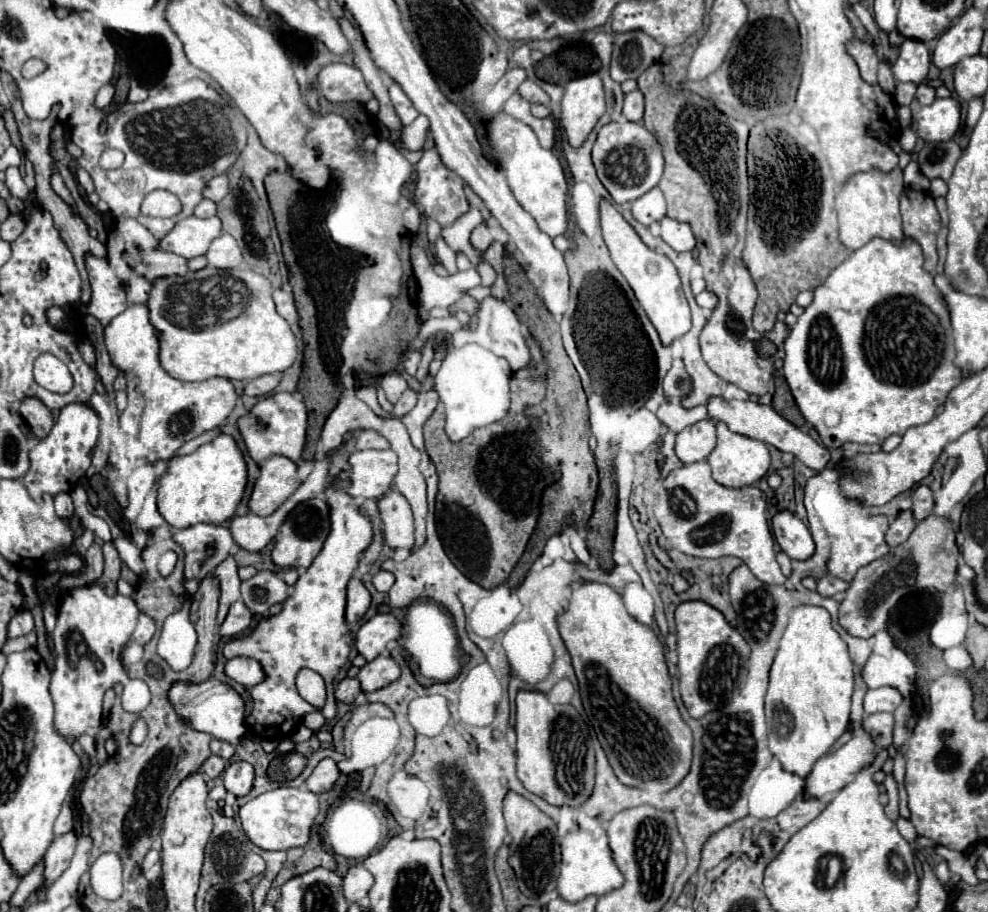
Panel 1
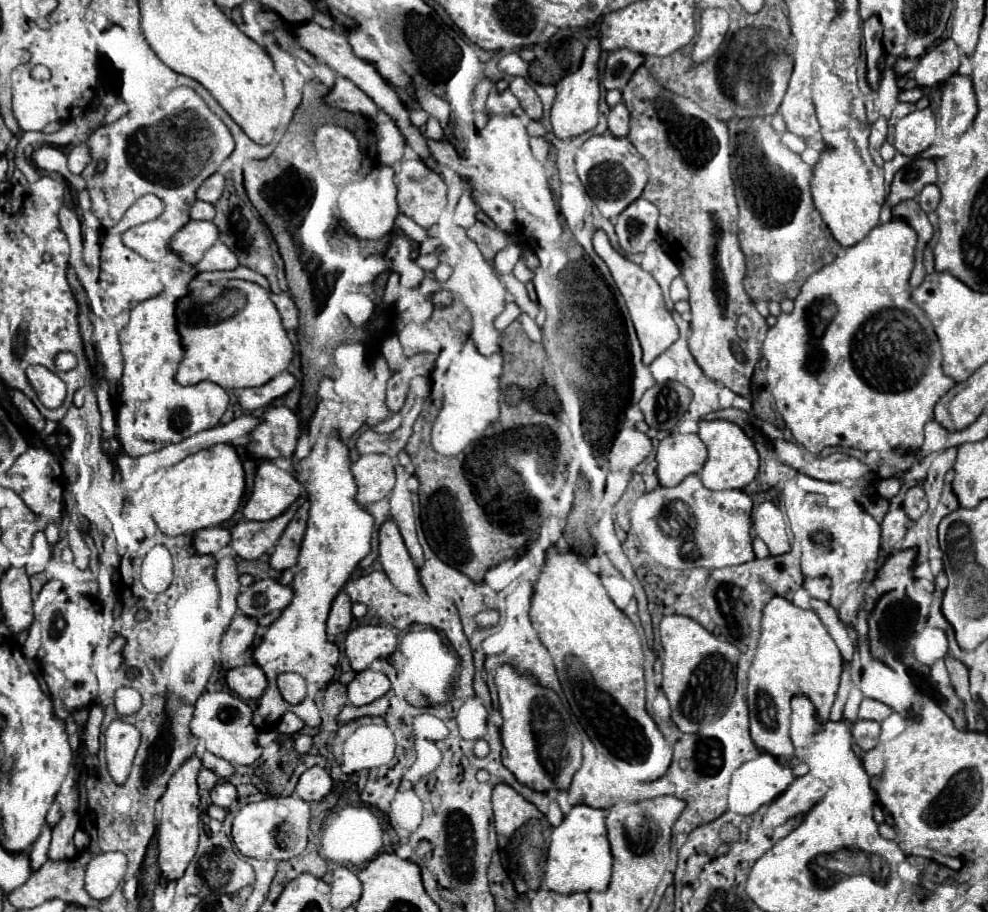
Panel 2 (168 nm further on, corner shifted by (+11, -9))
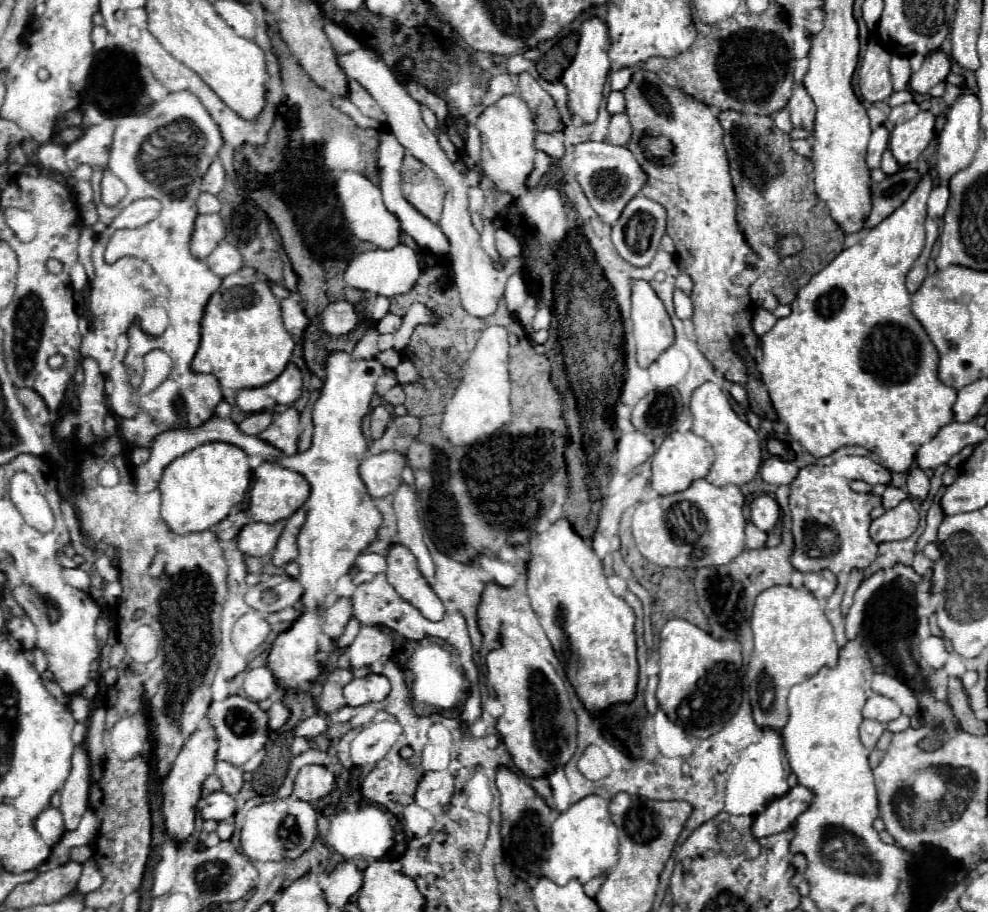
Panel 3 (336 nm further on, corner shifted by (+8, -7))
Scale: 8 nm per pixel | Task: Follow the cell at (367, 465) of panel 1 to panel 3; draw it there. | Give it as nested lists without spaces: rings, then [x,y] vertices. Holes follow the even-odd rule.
[[[379,453],[369,455],[359,467],[359,475],[367,485],[371,497],[379,499],[391,495],[401,485],[401,469],[405,467],[405,457],[401,453]]]

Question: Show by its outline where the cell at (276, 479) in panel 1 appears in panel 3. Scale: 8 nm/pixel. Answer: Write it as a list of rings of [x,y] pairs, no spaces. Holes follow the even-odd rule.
[[[261,463],[255,471],[255,483],[249,491],[249,515],[253,521],[275,523],[291,517],[309,497],[309,483],[303,475],[289,471],[277,463]]]

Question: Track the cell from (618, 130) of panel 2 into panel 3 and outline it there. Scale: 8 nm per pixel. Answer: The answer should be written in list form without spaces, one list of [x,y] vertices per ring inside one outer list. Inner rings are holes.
[[[625,113],[613,115],[611,123],[609,123],[609,133],[607,133],[607,141],[613,145],[627,145],[631,139],[631,125],[629,125],[629,117]]]

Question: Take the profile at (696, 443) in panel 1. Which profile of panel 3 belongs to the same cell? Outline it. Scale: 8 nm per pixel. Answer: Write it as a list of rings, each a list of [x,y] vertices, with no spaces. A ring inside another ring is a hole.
[[[671,433],[665,437],[657,453],[653,455],[653,477],[651,477],[651,487],[659,495],[671,495],[677,491],[683,491],[691,485],[691,481],[701,479],[709,473],[713,463],[713,449],[707,441],[697,437],[695,433]]]

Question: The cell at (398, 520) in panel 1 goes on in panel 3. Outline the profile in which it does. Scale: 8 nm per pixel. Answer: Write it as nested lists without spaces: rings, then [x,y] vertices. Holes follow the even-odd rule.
[[[391,545],[387,553],[387,581],[397,591],[401,599],[411,603],[423,617],[429,621],[439,621],[445,615],[445,607],[427,583],[427,579],[419,573],[419,565],[415,555],[403,545]]]

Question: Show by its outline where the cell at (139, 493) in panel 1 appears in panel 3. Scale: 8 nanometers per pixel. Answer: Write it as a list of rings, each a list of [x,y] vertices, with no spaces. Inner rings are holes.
[[[261,411],[261,413],[251,413],[247,415],[243,421],[239,421],[239,429],[247,435],[259,435],[263,429],[267,429],[271,425],[273,415],[269,411]]]

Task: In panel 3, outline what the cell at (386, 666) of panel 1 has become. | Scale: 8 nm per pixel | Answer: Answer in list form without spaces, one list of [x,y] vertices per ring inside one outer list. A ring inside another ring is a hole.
[[[369,673],[367,677],[353,679],[343,687],[345,701],[351,707],[361,707],[373,701],[381,701],[389,695],[389,691],[391,691],[391,683],[387,681],[387,677],[377,673]]]

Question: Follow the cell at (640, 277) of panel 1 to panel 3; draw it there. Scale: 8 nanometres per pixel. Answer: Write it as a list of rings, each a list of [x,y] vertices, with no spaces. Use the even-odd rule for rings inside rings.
[[[633,281],[631,321],[637,343],[639,367],[649,367],[675,341],[671,319],[647,281]]]

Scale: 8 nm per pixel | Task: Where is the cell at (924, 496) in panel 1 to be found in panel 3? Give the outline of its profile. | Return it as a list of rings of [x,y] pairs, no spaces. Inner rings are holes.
[[[911,469],[907,477],[907,491],[911,499],[925,499],[929,493],[929,477],[921,469]]]

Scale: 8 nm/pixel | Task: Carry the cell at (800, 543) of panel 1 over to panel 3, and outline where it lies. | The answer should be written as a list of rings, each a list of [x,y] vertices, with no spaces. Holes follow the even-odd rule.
[[[759,495],[751,503],[751,523],[765,533],[771,533],[779,521],[779,505],[769,495]]]

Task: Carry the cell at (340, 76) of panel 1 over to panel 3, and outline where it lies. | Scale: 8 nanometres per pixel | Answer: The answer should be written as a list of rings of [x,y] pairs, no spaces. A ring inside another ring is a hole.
[[[349,81],[349,99],[359,107],[359,111],[363,115],[377,119],[377,121],[385,121],[385,115],[379,109],[379,105],[375,103],[375,99],[357,81]]]

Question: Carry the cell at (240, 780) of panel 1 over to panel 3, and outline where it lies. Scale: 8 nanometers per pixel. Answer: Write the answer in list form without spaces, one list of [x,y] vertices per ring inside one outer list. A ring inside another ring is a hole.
[[[215,791],[205,797],[205,803],[201,807],[201,817],[203,819],[215,819],[215,821],[225,821],[235,813],[235,799],[229,793]]]

